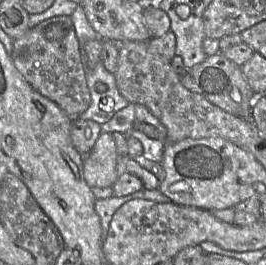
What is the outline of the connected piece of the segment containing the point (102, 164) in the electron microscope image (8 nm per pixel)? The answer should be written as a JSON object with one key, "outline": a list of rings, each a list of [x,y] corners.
{"outline":[[[102,132],[83,158],[83,174],[89,187],[112,187],[118,178],[118,154],[111,133]]]}

